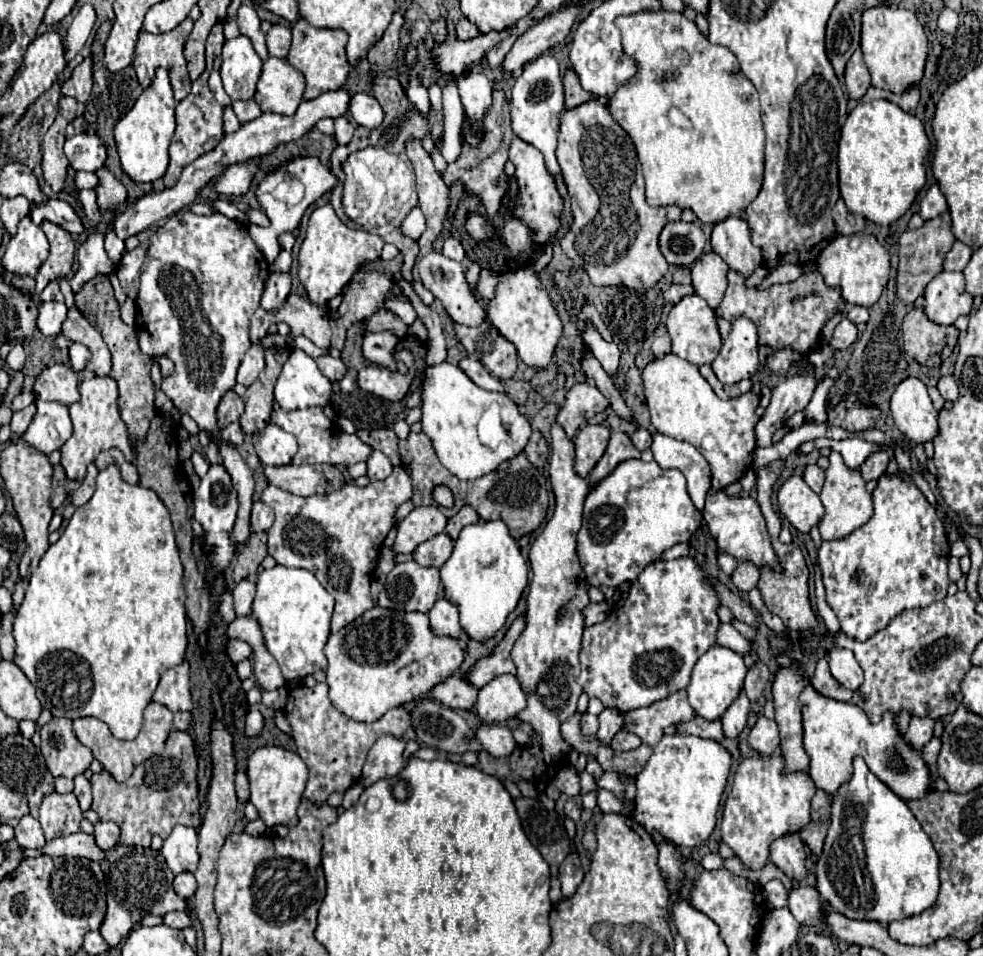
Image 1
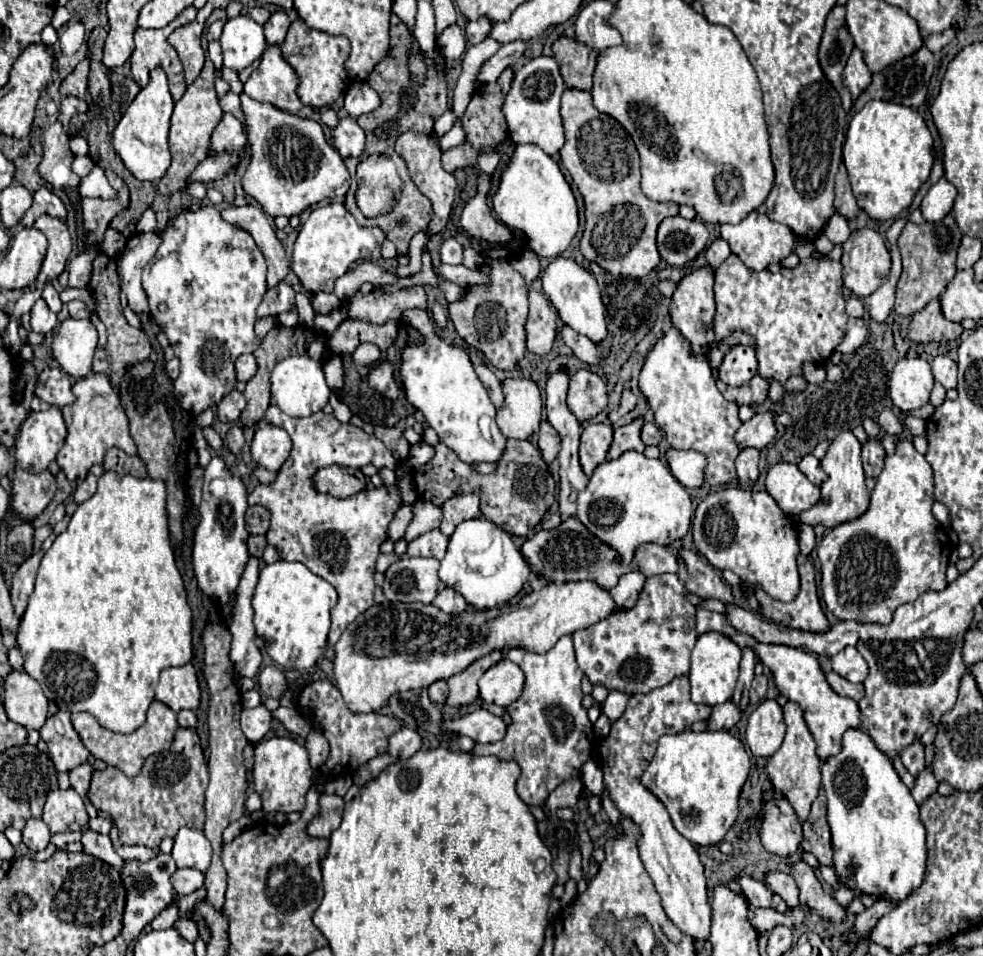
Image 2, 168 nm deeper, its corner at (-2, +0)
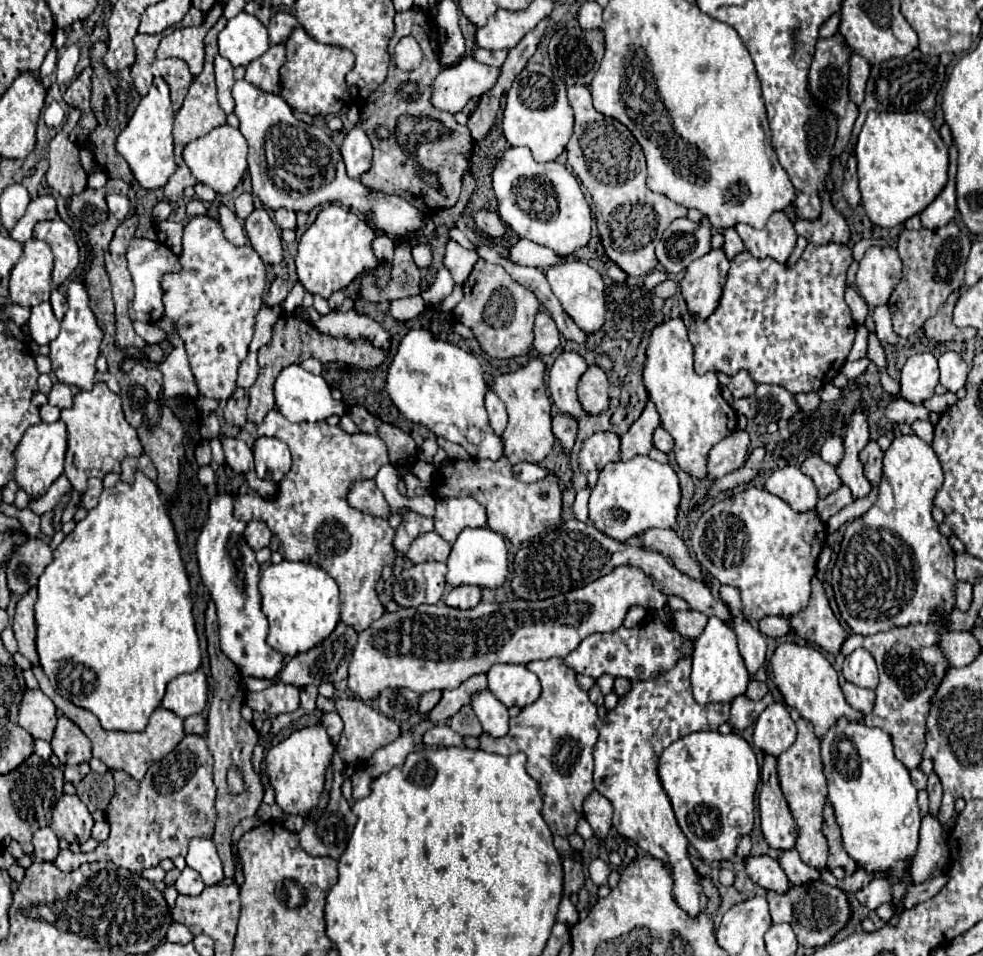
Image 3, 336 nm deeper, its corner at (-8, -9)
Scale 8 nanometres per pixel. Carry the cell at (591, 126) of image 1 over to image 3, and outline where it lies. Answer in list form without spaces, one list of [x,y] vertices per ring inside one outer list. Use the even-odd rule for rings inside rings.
[[[585,85],[569,87],[569,103],[575,113],[573,137],[567,145],[569,165],[581,179],[593,199],[593,211],[601,245],[609,261],[619,265],[631,277],[645,277],[657,267],[655,245],[673,219],[685,217],[687,209],[653,193],[645,185],[645,157],[637,139],[619,121],[597,113],[591,105],[591,93]]]

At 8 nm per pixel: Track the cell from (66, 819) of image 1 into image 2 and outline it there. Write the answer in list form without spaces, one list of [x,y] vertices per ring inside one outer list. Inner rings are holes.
[[[55,790],[47,796],[43,808],[43,822],[49,826],[51,834],[81,830],[89,816],[83,806],[83,798],[73,790]]]

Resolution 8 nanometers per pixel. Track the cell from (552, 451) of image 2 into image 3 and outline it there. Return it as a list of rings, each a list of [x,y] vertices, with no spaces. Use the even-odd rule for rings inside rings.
[[[555,413],[553,435],[561,443],[561,451],[565,455],[569,455],[573,449],[573,443],[575,443],[575,435],[577,435],[577,421],[573,421],[571,417],[565,417],[561,413]]]

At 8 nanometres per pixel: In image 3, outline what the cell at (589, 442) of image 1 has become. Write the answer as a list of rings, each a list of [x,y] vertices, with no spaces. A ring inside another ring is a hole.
[[[599,431],[591,435],[579,453],[579,469],[589,481],[589,489],[595,487],[599,471],[607,465],[619,461],[619,437],[611,431]]]

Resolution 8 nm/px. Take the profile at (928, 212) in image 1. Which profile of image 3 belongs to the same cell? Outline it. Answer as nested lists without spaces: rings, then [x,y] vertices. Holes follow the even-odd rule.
[[[949,149],[949,181],[937,199],[919,215],[923,227],[937,229],[945,227],[957,213],[957,195],[955,195],[955,169],[957,169],[957,151]]]

